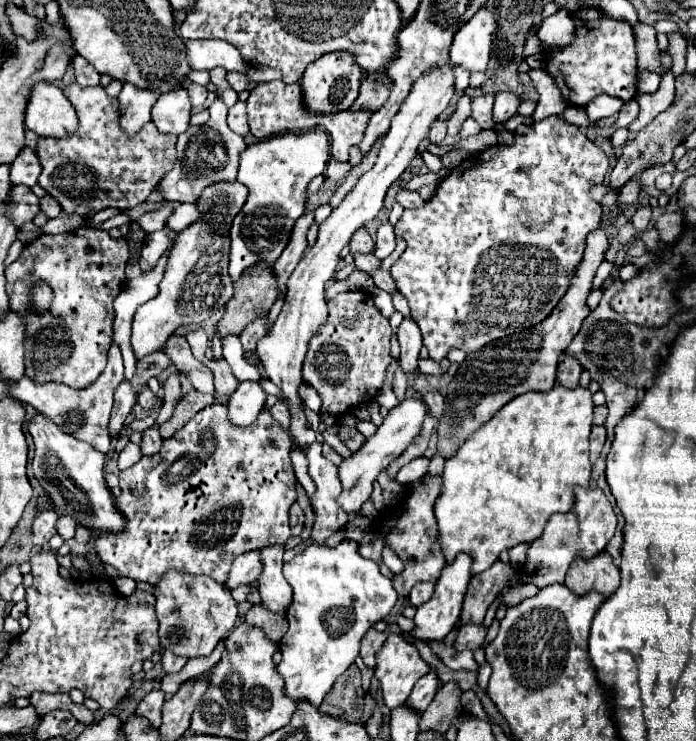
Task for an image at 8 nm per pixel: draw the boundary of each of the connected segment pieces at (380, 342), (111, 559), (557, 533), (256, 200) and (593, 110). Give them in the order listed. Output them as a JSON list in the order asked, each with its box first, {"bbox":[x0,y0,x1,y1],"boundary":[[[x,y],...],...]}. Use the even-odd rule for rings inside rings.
[{"bbox":[303,290,393,416],"boundary":[[[361,290],[341,292],[327,304],[329,318],[309,342],[309,352],[303,362],[303,380],[321,396],[323,414],[341,416],[361,404],[373,402],[379,394],[385,370],[391,362],[393,330],[371,296]]]},{"bbox":[95,404,297,586],"boundary":[[[225,404],[203,408],[181,430],[167,438],[155,456],[143,456],[135,466],[119,474],[121,504],[119,496],[115,502],[127,518],[127,526],[121,534],[99,536],[95,540],[95,552],[103,562],[111,564],[119,576],[151,586],[173,568],[195,576],[205,574],[217,584],[225,584],[237,554],[271,544],[285,544],[291,536],[289,506],[297,500],[291,450],[293,442],[289,434],[267,408],[249,426],[233,426],[231,420],[227,420]]]},{"bbox":[521,486,617,588],"boundary":[[[579,486],[573,492],[577,498],[575,506],[567,514],[553,514],[549,518],[543,534],[531,544],[531,548],[527,552],[527,564],[521,570],[523,582],[537,584],[539,588],[553,584],[553,582],[563,582],[575,556],[585,556],[585,558],[595,556],[613,538],[615,526],[617,526],[617,516],[615,516],[611,502],[603,494],[603,490]]]},{"bbox":[229,128,329,280],"boundary":[[[315,128],[311,132],[285,132],[285,136],[249,144],[241,152],[237,180],[249,188],[249,196],[231,224],[229,276],[233,280],[237,280],[251,264],[273,264],[279,258],[289,242],[295,220],[307,206],[307,184],[321,174],[329,162],[329,146],[329,136]]]},{"bbox":[585,96,621,122],"boundary":[[[597,96],[595,100],[591,100],[591,104],[587,104],[585,112],[591,122],[597,122],[601,118],[613,116],[615,112],[619,112],[619,108],[621,108],[621,100],[615,100],[611,96]]]}]

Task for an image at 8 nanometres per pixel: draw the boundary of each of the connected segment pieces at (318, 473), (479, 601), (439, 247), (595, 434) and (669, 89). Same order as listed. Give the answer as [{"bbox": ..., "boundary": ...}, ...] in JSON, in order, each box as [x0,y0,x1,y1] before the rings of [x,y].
[{"bbox":[307,442,347,546],"boundary":[[[315,442],[307,448],[309,460],[309,476],[315,482],[315,494],[311,498],[311,506],[315,512],[315,524],[311,528],[311,542],[317,546],[325,546],[325,540],[345,528],[347,512],[339,508],[339,468],[327,460],[321,452],[321,444]]]},{"bbox":[461,560,515,624],"boundary":[[[500,560],[481,574],[475,574],[469,582],[463,610],[461,610],[461,624],[479,624],[485,618],[487,608],[497,598],[499,590],[507,586],[514,579],[515,570]]]},{"bbox":[391,116,609,362],"boundary":[[[549,116],[549,118],[533,122],[533,124],[521,124],[513,132],[513,136],[515,136],[513,144],[497,144],[497,146],[491,146],[491,148],[475,154],[475,158],[463,160],[457,168],[453,168],[439,182],[435,194],[425,202],[423,208],[405,210],[403,216],[399,218],[399,222],[395,224],[395,234],[407,242],[407,250],[391,266],[391,276],[393,276],[399,292],[409,302],[411,316],[423,332],[423,344],[429,348],[429,356],[437,362],[443,360],[451,348],[475,352],[475,350],[483,348],[485,344],[489,344],[491,340],[499,340],[503,336],[521,332],[521,330],[531,328],[531,326],[539,324],[541,320],[545,320],[569,288],[569,278],[575,272],[575,264],[579,264],[583,258],[587,234],[591,230],[595,230],[601,222],[603,208],[591,200],[589,188],[603,182],[609,162],[607,162],[607,156],[585,136],[585,132],[581,128],[567,124],[561,116]]]},{"bbox":[591,426,605,462],"boundary":[[[593,426],[591,430],[591,462],[595,462],[605,444],[605,426]]]},{"bbox":[629,68,675,132],"boundary":[[[667,68],[661,76],[661,86],[655,94],[641,94],[639,96],[639,106],[641,106],[641,112],[637,116],[637,120],[629,126],[629,130],[633,132],[639,132],[641,128],[645,128],[659,112],[667,110],[669,104],[673,102],[673,94],[675,94],[675,84],[673,84],[673,72],[671,68]]]}]

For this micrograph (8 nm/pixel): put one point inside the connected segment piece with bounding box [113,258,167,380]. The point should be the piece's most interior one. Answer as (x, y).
(135, 292)

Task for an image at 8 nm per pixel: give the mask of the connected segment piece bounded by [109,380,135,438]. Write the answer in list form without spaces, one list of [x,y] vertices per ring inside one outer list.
[[[125,380],[121,384],[121,388],[115,392],[115,406],[113,406],[111,420],[109,420],[109,434],[113,438],[119,438],[121,428],[123,428],[123,422],[129,416],[129,412],[133,410],[133,406],[135,406],[135,390]]]

